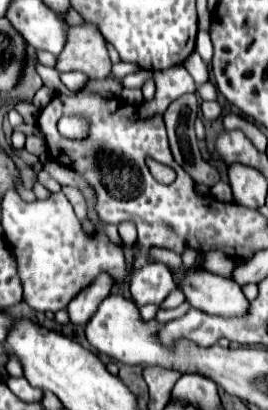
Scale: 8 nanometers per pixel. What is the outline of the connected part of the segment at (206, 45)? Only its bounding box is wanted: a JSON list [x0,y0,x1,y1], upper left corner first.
[195,33,213,63]

